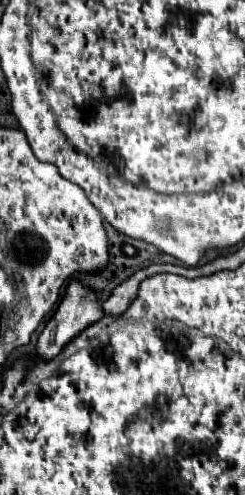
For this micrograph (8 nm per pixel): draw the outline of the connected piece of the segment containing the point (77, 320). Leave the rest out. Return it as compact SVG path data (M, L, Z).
M74 279L68 285L66 297L58 305L54 317L46 323L44 331L38 337L36 353L44 359L56 357L62 347L76 337L84 327L104 317L102 305L94 289L86 287L82 281Z

